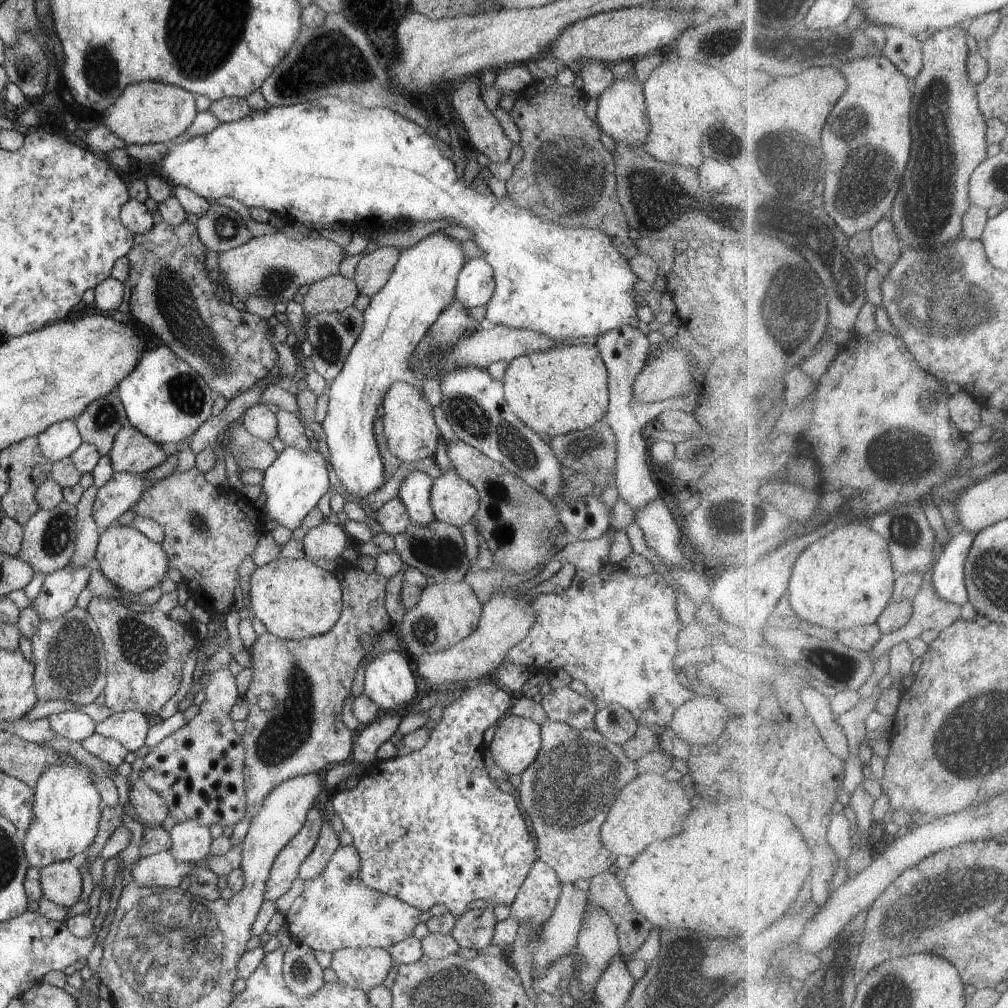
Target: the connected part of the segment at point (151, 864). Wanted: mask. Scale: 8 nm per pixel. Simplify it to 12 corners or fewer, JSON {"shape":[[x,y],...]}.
{"shape":[[168,850],[142,857],[131,870],[140,887],[178,887],[195,866]]}

